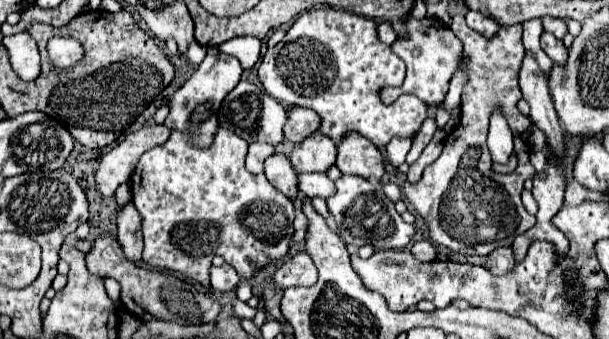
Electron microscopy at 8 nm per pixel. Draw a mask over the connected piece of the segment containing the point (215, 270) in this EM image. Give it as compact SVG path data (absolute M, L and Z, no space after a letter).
M222 264L222 266L212 266L210 268L210 284L214 290L220 292L230 292L238 286L238 274L230 264Z

